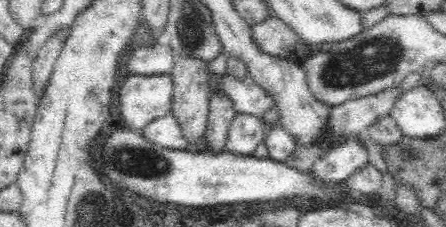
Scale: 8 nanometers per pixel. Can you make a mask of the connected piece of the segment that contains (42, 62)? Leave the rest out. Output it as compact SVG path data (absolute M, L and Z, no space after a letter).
M59 29L55 31L38 50L37 58L32 66L33 90L40 99L43 94L51 74L53 74L54 64L57 57L61 54L65 38L69 36L69 29Z

